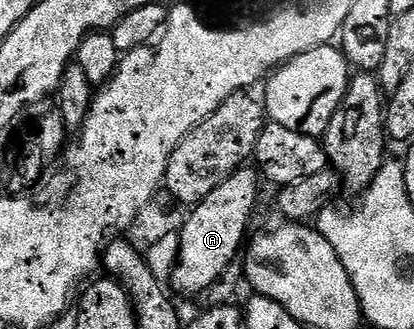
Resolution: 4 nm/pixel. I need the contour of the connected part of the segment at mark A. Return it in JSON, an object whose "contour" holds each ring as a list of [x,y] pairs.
{"contour":[[[253,167],[238,168],[227,180],[220,182],[220,186],[216,186],[208,198],[189,209],[190,217],[186,225],[180,228],[179,256],[172,279],[175,293],[178,291],[186,296],[201,297],[232,267],[237,256],[239,259],[247,239],[246,227],[258,204],[258,180],[259,173]]]}

